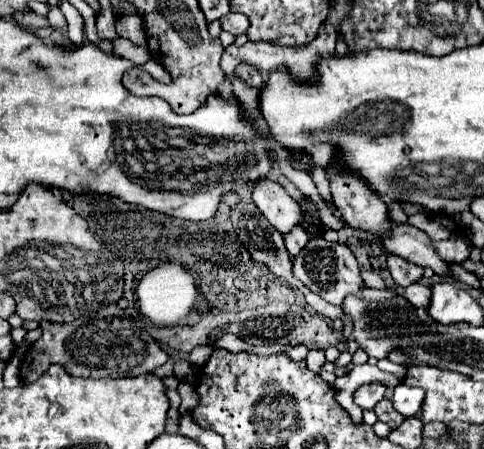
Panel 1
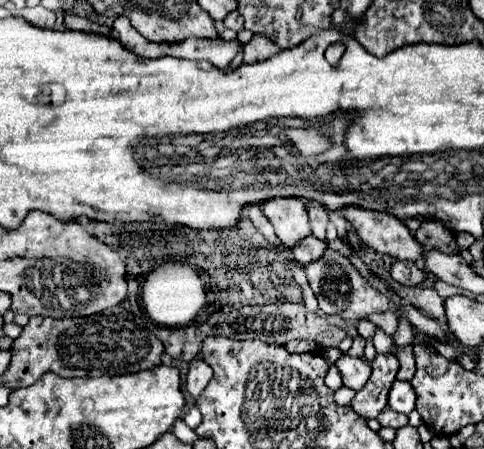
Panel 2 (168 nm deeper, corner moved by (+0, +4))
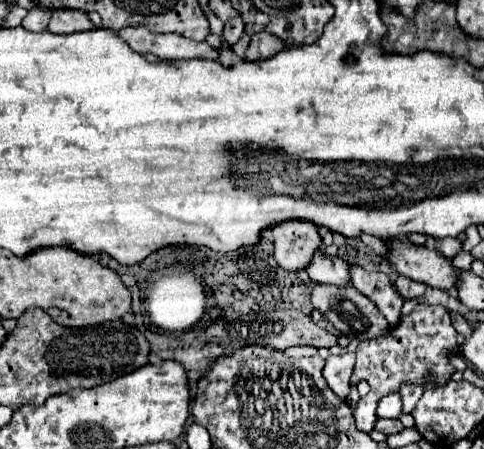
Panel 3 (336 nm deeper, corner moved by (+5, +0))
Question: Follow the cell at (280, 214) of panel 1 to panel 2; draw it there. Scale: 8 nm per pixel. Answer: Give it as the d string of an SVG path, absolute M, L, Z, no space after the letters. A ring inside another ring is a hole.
M271 198L263 202L263 214L273 224L277 238L291 246L311 234L307 208L299 198Z

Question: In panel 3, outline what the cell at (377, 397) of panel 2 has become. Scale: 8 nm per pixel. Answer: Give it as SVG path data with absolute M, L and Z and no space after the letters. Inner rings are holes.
M418 304L408 316L400 316L398 324L382 338L382 340L364 340L356 348L356 364L350 376L350 384L358 384L366 380L370 384L370 392L360 398L354 418L356 426L362 432L372 432L376 422L376 406L378 400L386 394L398 392L400 384L420 384L426 386L426 380L432 378L438 386L444 386L452 374L454 366L450 364L452 354L460 354L458 332L452 326L450 312L444 306Z

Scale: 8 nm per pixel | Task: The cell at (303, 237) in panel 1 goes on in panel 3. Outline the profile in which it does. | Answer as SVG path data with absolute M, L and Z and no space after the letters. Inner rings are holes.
M318 250L318 256L310 262L310 268L306 268L306 274L320 284L332 284L332 286L348 286L350 284L350 270L348 262L342 258L324 258L322 250Z

